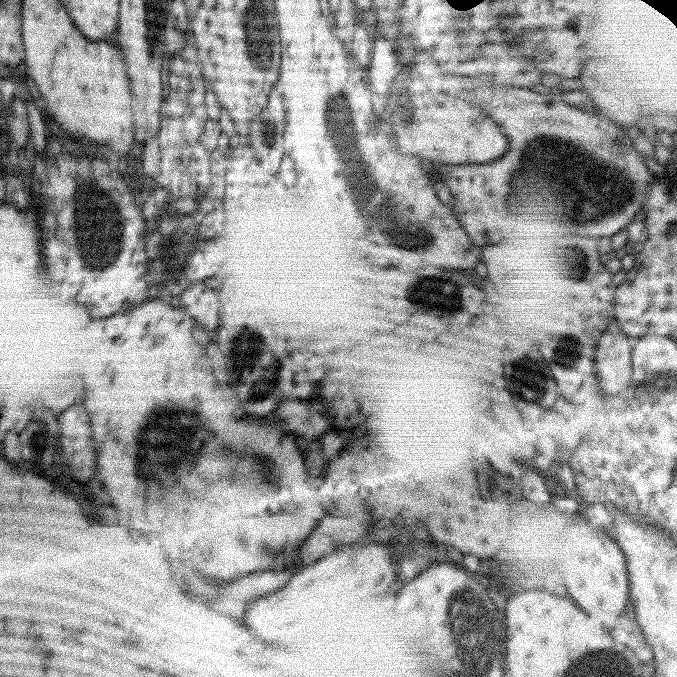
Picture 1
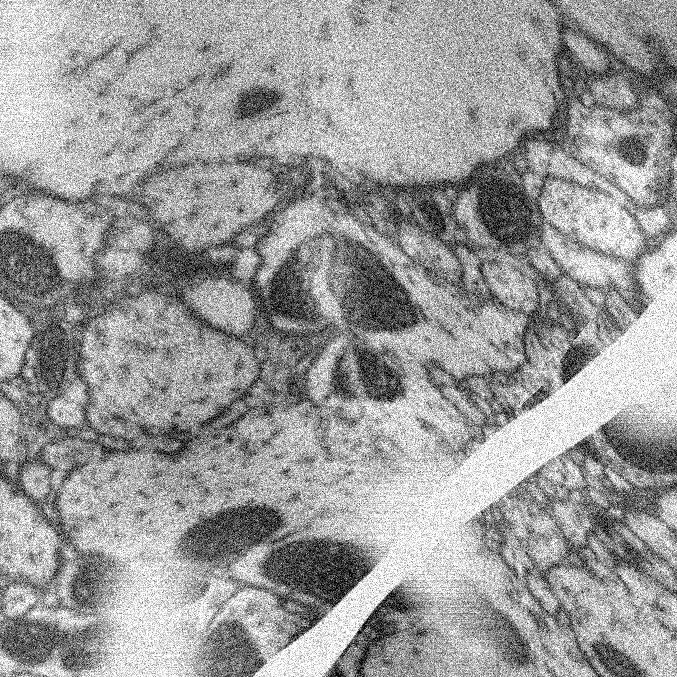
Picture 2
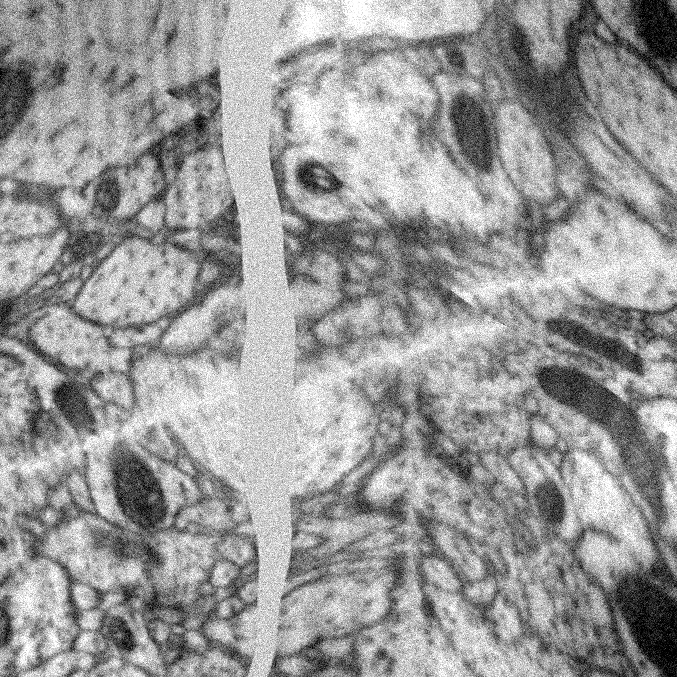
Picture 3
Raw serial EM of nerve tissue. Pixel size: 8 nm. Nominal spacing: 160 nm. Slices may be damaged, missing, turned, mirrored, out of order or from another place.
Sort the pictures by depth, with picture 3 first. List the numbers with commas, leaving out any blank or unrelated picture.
3, 1, 2

